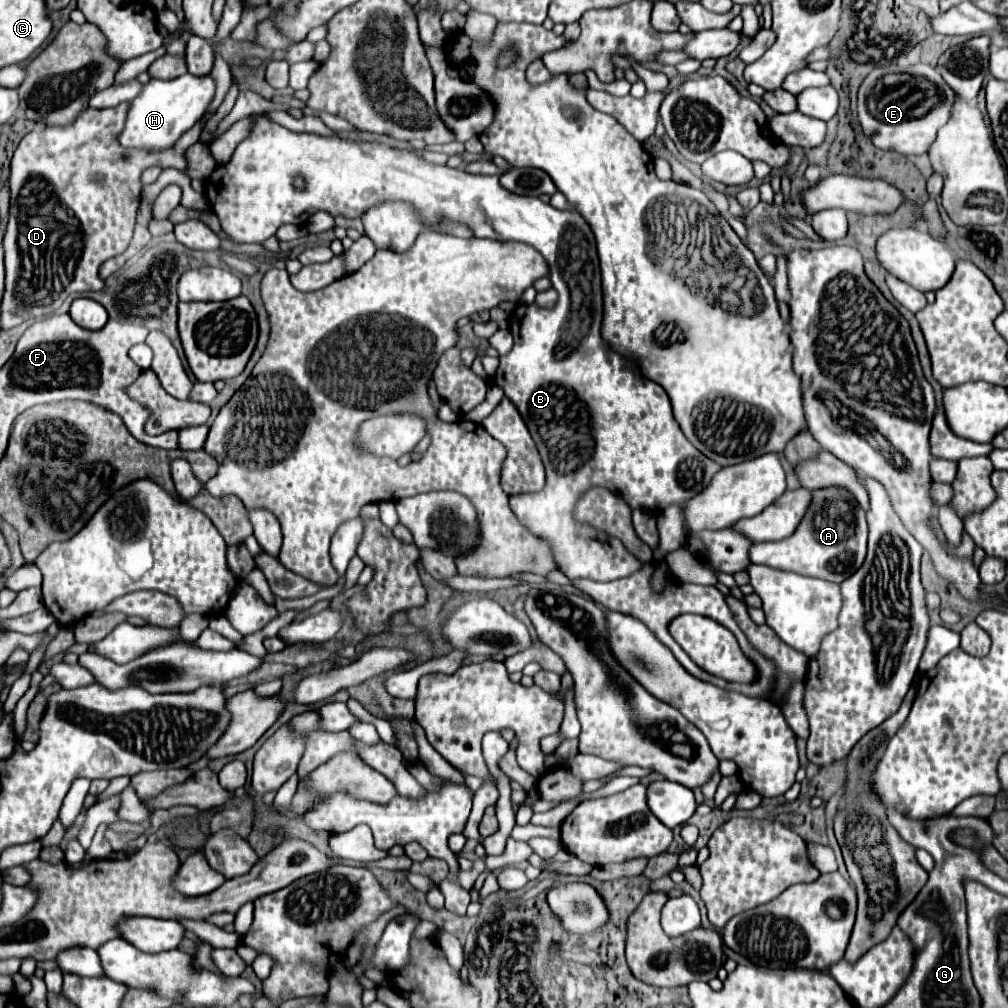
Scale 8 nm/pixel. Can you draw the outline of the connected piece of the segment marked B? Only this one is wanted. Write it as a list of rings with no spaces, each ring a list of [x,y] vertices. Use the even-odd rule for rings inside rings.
[[[253,115],[251,119],[253,123],[251,123],[249,135],[235,147],[227,163],[215,167],[215,171],[209,175],[205,183],[205,197],[213,213],[219,217],[223,231],[229,233],[239,243],[261,243],[271,235],[275,235],[275,231],[281,225],[304,225],[304,217],[307,219],[317,211],[325,211],[331,217],[355,219],[367,213],[371,205],[379,205],[379,201],[405,201],[415,209],[415,213],[419,213],[425,229],[433,229],[441,221],[449,219],[473,229],[475,237],[489,237],[499,241],[521,241],[521,243],[533,245],[549,261],[549,269],[551,269],[549,279],[559,293],[559,301],[553,309],[539,309],[533,303],[533,305],[515,309],[511,313],[509,325],[511,325],[511,335],[515,339],[515,347],[511,349],[509,355],[501,357],[497,375],[493,377],[493,383],[505,391],[505,395],[519,409],[523,421],[527,421],[525,425],[539,449],[539,455],[547,473],[547,487],[541,489],[539,493],[510,496],[509,504],[513,513],[517,515],[519,521],[523,521],[527,529],[533,529],[535,535],[539,533],[541,537],[551,541],[555,561],[569,579],[591,579],[591,581],[573,581],[579,591],[587,593],[595,603],[599,603],[607,611],[631,615],[641,623],[645,623],[649,631],[653,631],[653,635],[671,649],[675,659],[693,677],[721,689],[731,689],[747,697],[765,697],[767,701],[771,701],[769,699],[771,689],[775,689],[775,663],[753,649],[753,645],[737,627],[723,595],[715,587],[677,583],[677,585],[667,585],[663,593],[653,593],[649,585],[653,563],[643,565],[635,555],[627,553],[627,549],[619,539],[607,537],[605,532],[579,524],[579,521],[575,521],[573,517],[575,501],[591,487],[605,487],[621,495],[623,501],[631,505],[631,509],[641,507],[641,509],[659,511],[671,503],[677,503],[681,507],[695,493],[703,491],[713,479],[713,475],[721,469],[715,461],[705,457],[685,439],[677,421],[673,419],[671,403],[663,387],[651,379],[639,377],[635,363],[631,363],[625,357],[623,359],[615,357],[617,353],[611,353],[605,341],[601,339],[601,333],[599,333],[601,317],[603,317],[601,273],[599,273],[595,237],[591,233],[591,227],[587,227],[587,221],[583,221],[583,217],[579,217],[577,211],[571,211],[571,209],[559,211],[537,197],[515,195],[503,189],[499,185],[499,177],[495,175],[493,177],[471,175],[461,169],[429,163],[415,151],[395,149],[377,141],[353,141],[353,139],[341,139],[341,137],[323,137],[315,133],[295,133],[267,119],[265,115]],[[297,177],[301,177],[305,183],[301,191],[295,189],[293,185]],[[683,613],[697,613],[725,627],[733,627],[733,635],[737,637],[741,651],[757,665],[757,671],[759,671],[757,681],[751,685],[729,683],[697,667],[689,659],[689,655],[681,647],[677,647],[677,643],[667,631],[669,623]]]

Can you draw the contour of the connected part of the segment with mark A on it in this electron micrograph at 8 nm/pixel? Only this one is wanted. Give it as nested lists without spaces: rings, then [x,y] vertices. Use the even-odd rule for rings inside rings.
[[[817,489],[811,491],[811,507],[803,515],[791,537],[771,543],[751,545],[751,563],[767,565],[781,571],[795,571],[825,581],[841,583],[851,577],[863,563],[867,553],[867,521],[861,505],[847,489]]]

